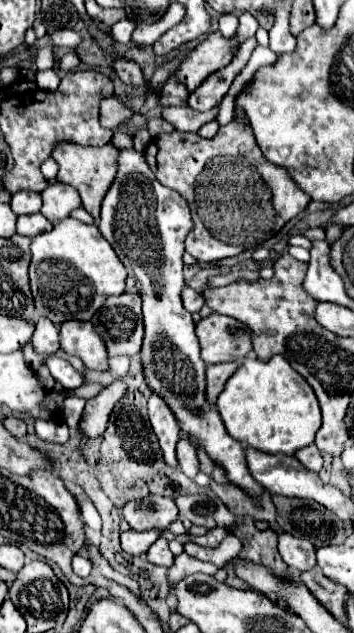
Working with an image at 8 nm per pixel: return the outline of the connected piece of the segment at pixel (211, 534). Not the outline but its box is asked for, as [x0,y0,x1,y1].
[190,528,230,548]

